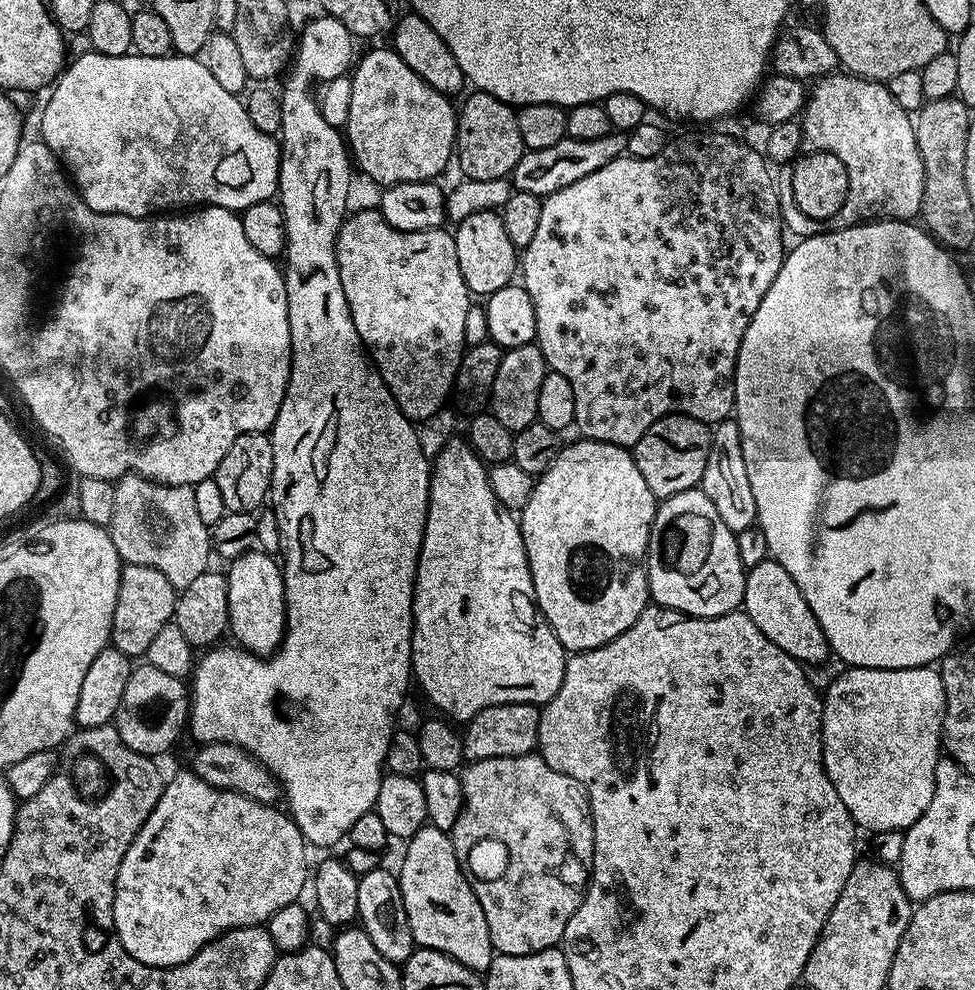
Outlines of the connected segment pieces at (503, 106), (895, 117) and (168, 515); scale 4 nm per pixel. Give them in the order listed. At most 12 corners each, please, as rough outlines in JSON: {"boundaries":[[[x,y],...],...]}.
{"boundaries":[[[476,90],[458,108],[455,163],[505,178],[526,151],[516,108]],[[887,83],[811,85],[803,147],[850,174],[833,229],[919,217],[913,117]],[[129,474],[107,525],[124,564],[177,590],[209,571],[190,484]]]}

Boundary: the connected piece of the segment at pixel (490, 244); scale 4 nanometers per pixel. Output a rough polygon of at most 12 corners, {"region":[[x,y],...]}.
{"region":[[499,211],[455,225],[473,297],[513,283],[518,250]]}

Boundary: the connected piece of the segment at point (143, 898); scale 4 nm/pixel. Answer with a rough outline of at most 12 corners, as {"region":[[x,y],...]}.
{"region":[[192,770],[120,863],[116,937],[173,968],[310,880],[287,811]]}

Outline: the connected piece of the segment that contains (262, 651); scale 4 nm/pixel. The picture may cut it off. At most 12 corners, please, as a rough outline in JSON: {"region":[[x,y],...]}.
{"region":[[259,550],[227,565],[228,632],[267,658],[284,641],[284,574]]}

